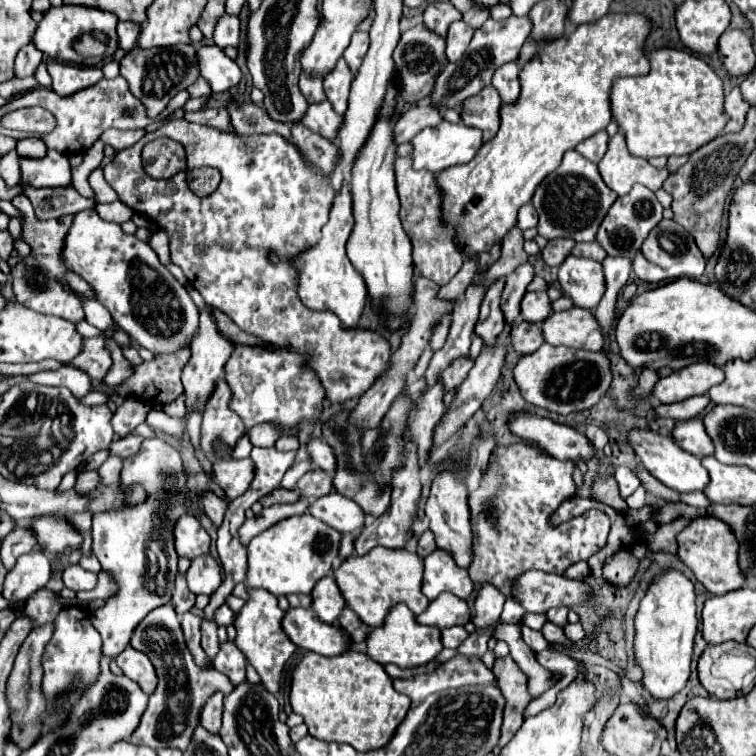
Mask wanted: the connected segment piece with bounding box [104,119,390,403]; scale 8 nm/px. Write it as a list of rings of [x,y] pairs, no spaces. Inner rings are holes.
[[[176,119],[162,125],[154,133],[146,133],[136,145],[118,151],[114,159],[104,165],[104,177],[124,205],[128,205],[134,213],[148,217],[152,223],[158,225],[158,229],[166,231],[172,263],[184,271],[190,285],[194,285],[194,289],[204,297],[208,305],[224,311],[242,331],[264,341],[272,341],[280,347],[290,345],[292,351],[306,355],[308,363],[320,377],[320,383],[324,383],[326,397],[332,403],[346,403],[348,399],[360,397],[372,387],[376,377],[388,369],[390,345],[382,335],[358,327],[342,329],[340,319],[332,311],[312,311],[300,301],[296,293],[298,271],[294,267],[294,257],[304,253],[304,249],[312,247],[320,239],[320,229],[328,223],[334,189],[330,187],[328,177],[324,177],[320,171],[308,165],[308,161],[304,161],[304,155],[296,149],[292,141],[284,139],[278,133],[224,133],[200,123]],[[158,137],[172,137],[184,145],[188,169],[206,165],[216,167],[222,173],[220,187],[208,197],[198,197],[188,189],[184,171],[176,173],[170,179],[152,179],[150,175],[146,175],[146,171],[142,169],[140,147]],[[270,251],[280,257],[278,265],[268,263]]]

